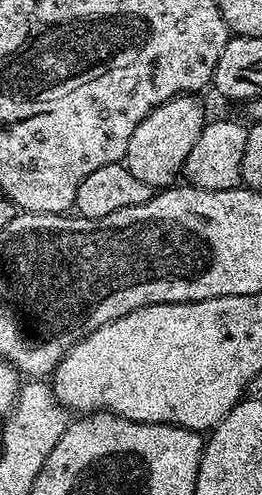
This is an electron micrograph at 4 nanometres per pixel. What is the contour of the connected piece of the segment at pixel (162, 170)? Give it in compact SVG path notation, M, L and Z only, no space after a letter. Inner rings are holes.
M195 94L175 95L170 101L158 105L134 129L126 166L138 181L146 181L146 185L154 189L167 189L177 182L186 157L190 157L190 149L194 149L194 141L198 141L206 122L204 107L196 99L199 98Z

